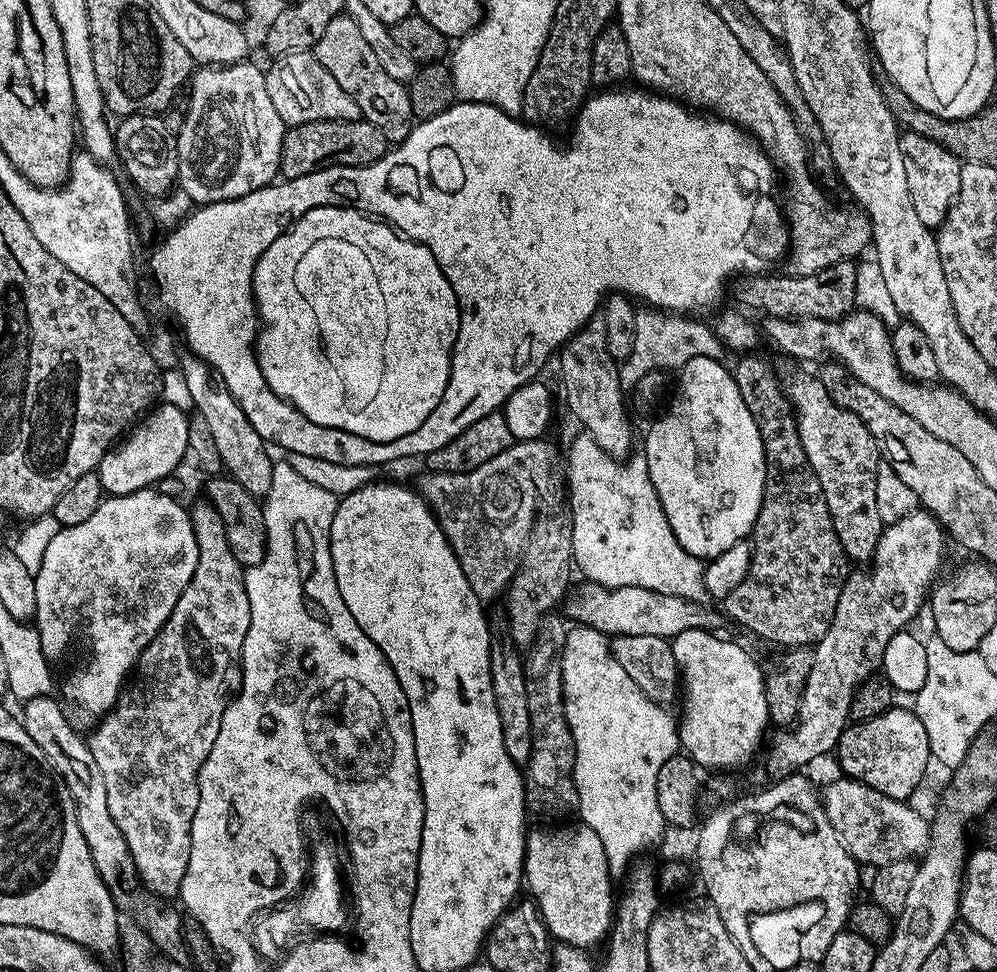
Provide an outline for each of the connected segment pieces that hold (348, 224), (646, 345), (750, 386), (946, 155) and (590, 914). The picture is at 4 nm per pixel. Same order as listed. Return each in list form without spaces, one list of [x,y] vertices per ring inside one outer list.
[[[315,208],[297,220],[287,232],[270,242],[262,258],[258,258],[252,279],[252,292],[256,295],[257,313],[262,317],[262,331],[257,335],[254,345],[259,369],[276,394],[298,409],[303,416],[310,418],[310,422],[318,422],[318,426],[348,430],[346,422],[356,416],[364,416],[364,410],[376,402],[376,398],[388,398],[388,392],[382,390],[386,386],[396,386],[392,376],[400,376],[402,368],[452,368],[452,347],[460,329],[460,303],[446,274],[438,266],[436,255],[417,240],[410,240],[397,232],[391,224],[356,208]]]
[[[640,310],[636,314],[636,333],[634,350],[620,368],[620,382],[625,386],[634,386],[642,373],[655,369],[656,352],[684,352],[684,360],[695,356],[705,356],[723,361],[726,355],[724,341],[717,338],[715,331],[703,324],[703,319],[693,318],[688,314],[669,314],[659,310]]]
[[[752,352],[741,355],[737,359],[739,361],[736,368],[734,364],[731,369],[731,374],[738,382],[738,390],[742,390],[742,402],[746,402],[746,410],[750,410],[754,423],[758,425],[758,434],[762,438],[766,462],[764,501],[758,510],[752,536],[764,536],[764,545],[761,548],[753,547],[750,570],[746,578],[738,582],[735,590],[730,590],[730,594],[722,602],[722,608],[746,631],[753,632],[756,636],[765,636],[772,644],[780,644],[779,646],[784,648],[814,646],[824,637],[826,630],[830,630],[830,622],[834,618],[842,586],[850,575],[850,561],[834,530],[834,522],[830,518],[830,510],[826,506],[818,474],[814,474],[806,458],[806,450],[802,450],[796,414],[788,401],[785,385],[780,385],[775,370],[766,359],[754,355],[756,354]]]
[[[905,131],[900,138],[900,149],[904,155],[906,166],[906,182],[910,182],[910,198],[914,202],[914,210],[918,219],[930,229],[939,229],[952,209],[952,203],[958,198],[958,190],[962,186],[960,169],[962,161],[946,146],[924,138],[922,134]]]
[[[548,822],[545,828],[527,829],[524,838],[524,880],[526,888],[530,891],[531,899],[536,901],[536,908],[540,912],[540,916],[544,919],[544,924],[548,927],[551,939],[553,941],[569,944],[575,948],[583,948],[592,950],[596,943],[603,941],[605,937],[612,931],[612,922],[614,919],[614,888],[612,892],[612,884],[614,877],[608,873],[608,863],[606,862],[606,850],[602,850],[602,838],[598,838],[598,834],[594,834],[594,830],[590,830],[590,826],[586,826],[583,822],[575,822],[576,824],[568,824],[572,822]]]

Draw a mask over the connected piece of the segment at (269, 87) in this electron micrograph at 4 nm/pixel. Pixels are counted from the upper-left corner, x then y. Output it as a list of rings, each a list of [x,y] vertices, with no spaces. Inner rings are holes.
[[[311,51],[291,52],[271,62],[272,69],[267,69],[264,77],[266,94],[270,94],[270,102],[274,102],[274,110],[278,110],[278,118],[282,118],[285,126],[315,120],[361,119],[358,102],[338,86],[334,74],[330,74]]]

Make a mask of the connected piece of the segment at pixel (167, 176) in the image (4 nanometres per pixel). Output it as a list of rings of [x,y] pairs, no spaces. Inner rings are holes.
[[[137,114],[125,116],[114,128],[116,155],[119,163],[124,163],[124,172],[132,179],[132,184],[148,198],[165,196],[177,183],[178,158],[176,157],[176,137],[166,130],[163,115]]]

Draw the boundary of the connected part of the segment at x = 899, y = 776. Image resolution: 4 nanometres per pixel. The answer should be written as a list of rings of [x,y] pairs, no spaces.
[[[893,706],[887,712],[878,714],[878,718],[861,720],[849,723],[844,733],[840,736],[840,741],[836,743],[834,759],[840,763],[840,768],[845,777],[853,780],[860,780],[866,786],[886,794],[886,798],[907,801],[908,796],[916,792],[916,787],[924,780],[924,775],[928,772],[928,762],[933,759],[929,739],[926,736],[926,729],[916,716],[915,711],[899,706]]]

